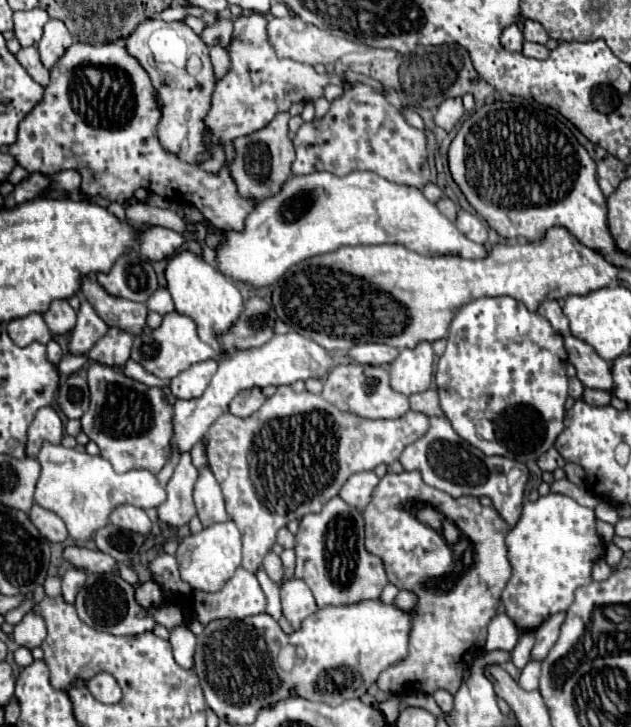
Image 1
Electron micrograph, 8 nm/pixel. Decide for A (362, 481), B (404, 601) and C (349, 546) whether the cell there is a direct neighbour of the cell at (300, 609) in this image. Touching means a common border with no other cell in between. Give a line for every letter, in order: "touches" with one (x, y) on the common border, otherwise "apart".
A: apart
B: apart
C: touches (310, 590)

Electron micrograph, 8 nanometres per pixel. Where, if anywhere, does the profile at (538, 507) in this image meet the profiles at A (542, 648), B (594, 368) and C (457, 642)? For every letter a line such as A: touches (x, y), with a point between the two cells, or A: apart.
A: touches (548, 616)
B: apart
C: touches (509, 562)

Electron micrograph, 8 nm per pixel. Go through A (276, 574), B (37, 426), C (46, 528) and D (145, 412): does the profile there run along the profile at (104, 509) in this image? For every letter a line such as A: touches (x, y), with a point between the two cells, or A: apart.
A: apart
B: touches (43, 443)
C: touches (56, 515)
D: touches (128, 470)

